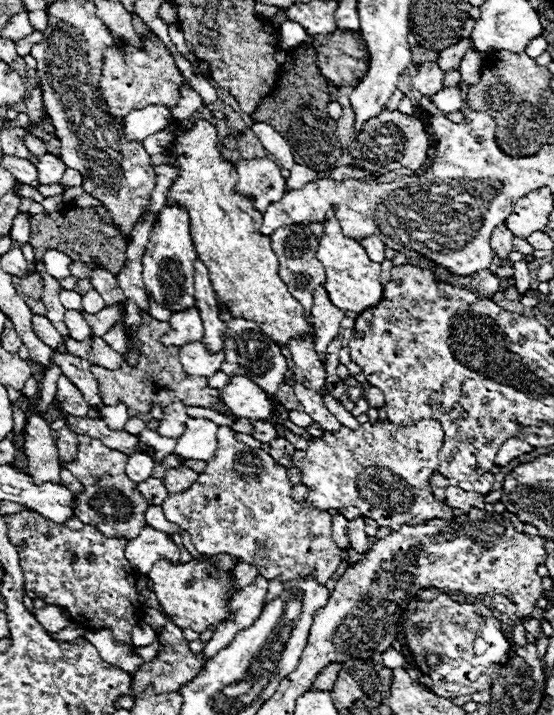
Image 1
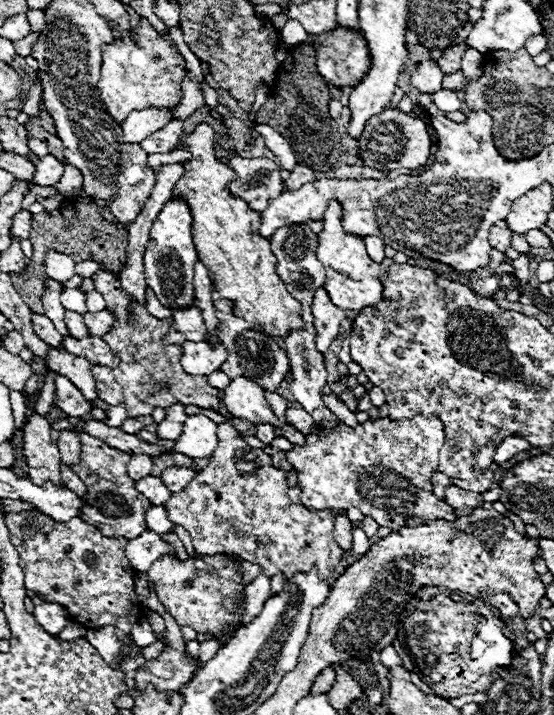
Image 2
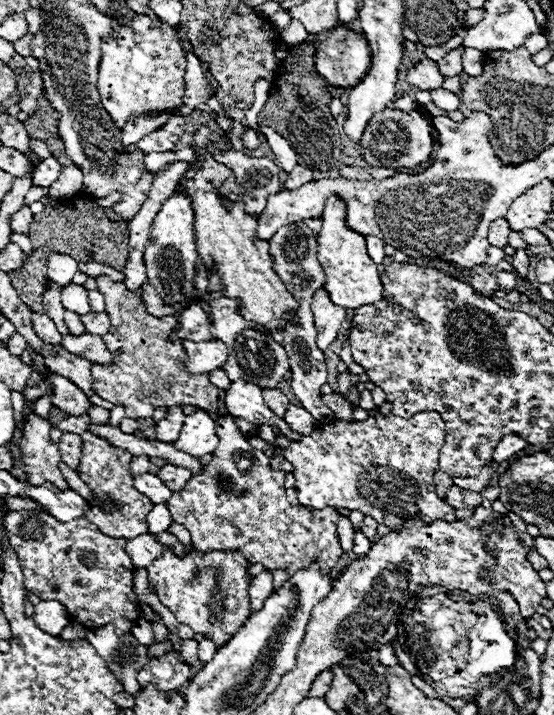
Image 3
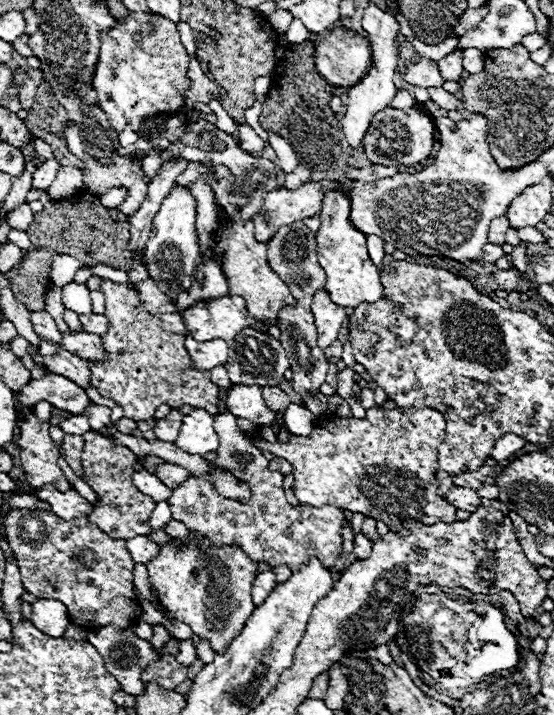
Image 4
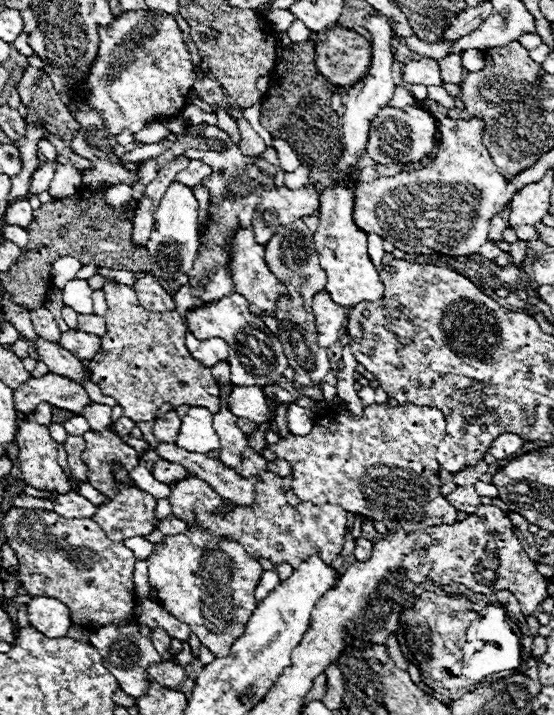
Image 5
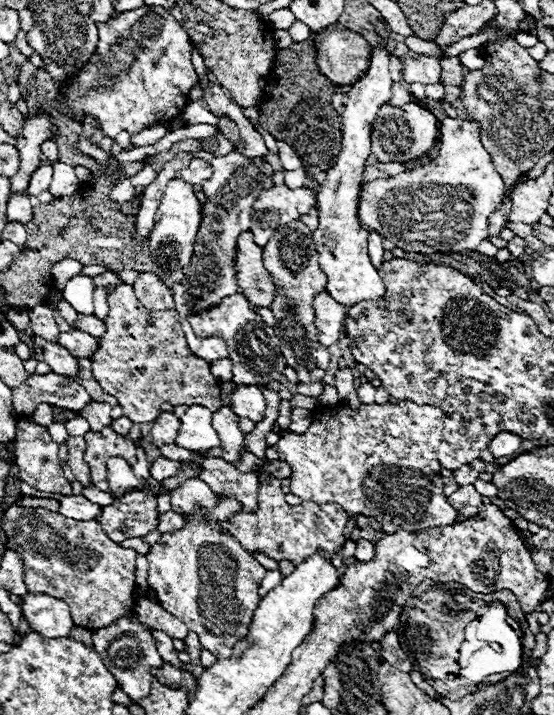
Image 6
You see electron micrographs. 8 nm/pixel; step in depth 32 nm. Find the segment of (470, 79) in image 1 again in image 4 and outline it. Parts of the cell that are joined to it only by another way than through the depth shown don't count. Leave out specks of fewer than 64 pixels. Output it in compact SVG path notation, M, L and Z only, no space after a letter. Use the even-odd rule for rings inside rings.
M468 48L462 52L462 64L464 64L464 70L468 74L480 72L484 68L484 54L476 48Z

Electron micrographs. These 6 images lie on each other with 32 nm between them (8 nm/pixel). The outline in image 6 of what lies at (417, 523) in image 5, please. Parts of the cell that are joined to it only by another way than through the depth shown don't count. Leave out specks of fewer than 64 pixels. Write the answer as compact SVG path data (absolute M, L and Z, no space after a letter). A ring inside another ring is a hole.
M410 400L400 404L362 404L360 412L354 412L346 404L318 406L312 410L310 428L304 434L288 432L274 446L280 458L292 468L290 492L302 500L312 502L336 502L350 516L364 514L376 518L386 534L398 530L422 530L432 526L450 526L458 522L458 512L448 504L444 496L444 482L440 476L438 444L442 440L442 410L436 406L418 406Z

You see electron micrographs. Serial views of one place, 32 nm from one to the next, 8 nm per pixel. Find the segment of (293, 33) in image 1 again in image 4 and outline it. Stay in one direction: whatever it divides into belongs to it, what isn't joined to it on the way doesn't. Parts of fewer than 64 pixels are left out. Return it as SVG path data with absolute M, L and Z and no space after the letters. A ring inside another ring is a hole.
M292 20L292 24L290 24L290 28L286 30L286 38L288 38L288 42L294 42L294 44L298 44L298 42L304 42L304 40L308 40L308 36L310 36L310 32L306 30L306 26L300 22L300 20Z

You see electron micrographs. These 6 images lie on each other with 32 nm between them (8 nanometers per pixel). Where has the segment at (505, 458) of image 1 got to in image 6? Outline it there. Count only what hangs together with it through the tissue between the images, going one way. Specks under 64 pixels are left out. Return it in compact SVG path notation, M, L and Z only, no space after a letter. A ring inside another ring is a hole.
M500 432L498 436L492 438L492 442L488 444L488 450L494 454L494 458L502 458L502 456L510 456L514 454L522 444L522 438L512 434L512 432Z

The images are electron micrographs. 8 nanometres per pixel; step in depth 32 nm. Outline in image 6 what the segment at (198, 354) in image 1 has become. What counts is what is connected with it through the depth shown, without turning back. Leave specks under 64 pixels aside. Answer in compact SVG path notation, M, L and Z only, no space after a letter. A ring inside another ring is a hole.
M232 150L230 154L222 158L214 158L210 152L200 152L202 158L206 158L214 174L212 178L202 182L202 192L206 194L206 200L202 204L202 220L200 230L196 232L194 242L194 256L190 260L190 266L186 266L184 280L180 284L172 286L174 296L174 310L178 312L178 320L186 332L188 348L196 352L202 360L208 360L212 364L218 358L226 358L226 342L220 338L198 338L188 324L188 314L194 314L194 310L208 310L222 302L222 298L238 292L238 278L236 278L236 240L240 232L250 230L250 216L252 216L252 202L264 188L274 186L272 174L274 168L264 162L262 158L248 158L242 156L238 150Z

